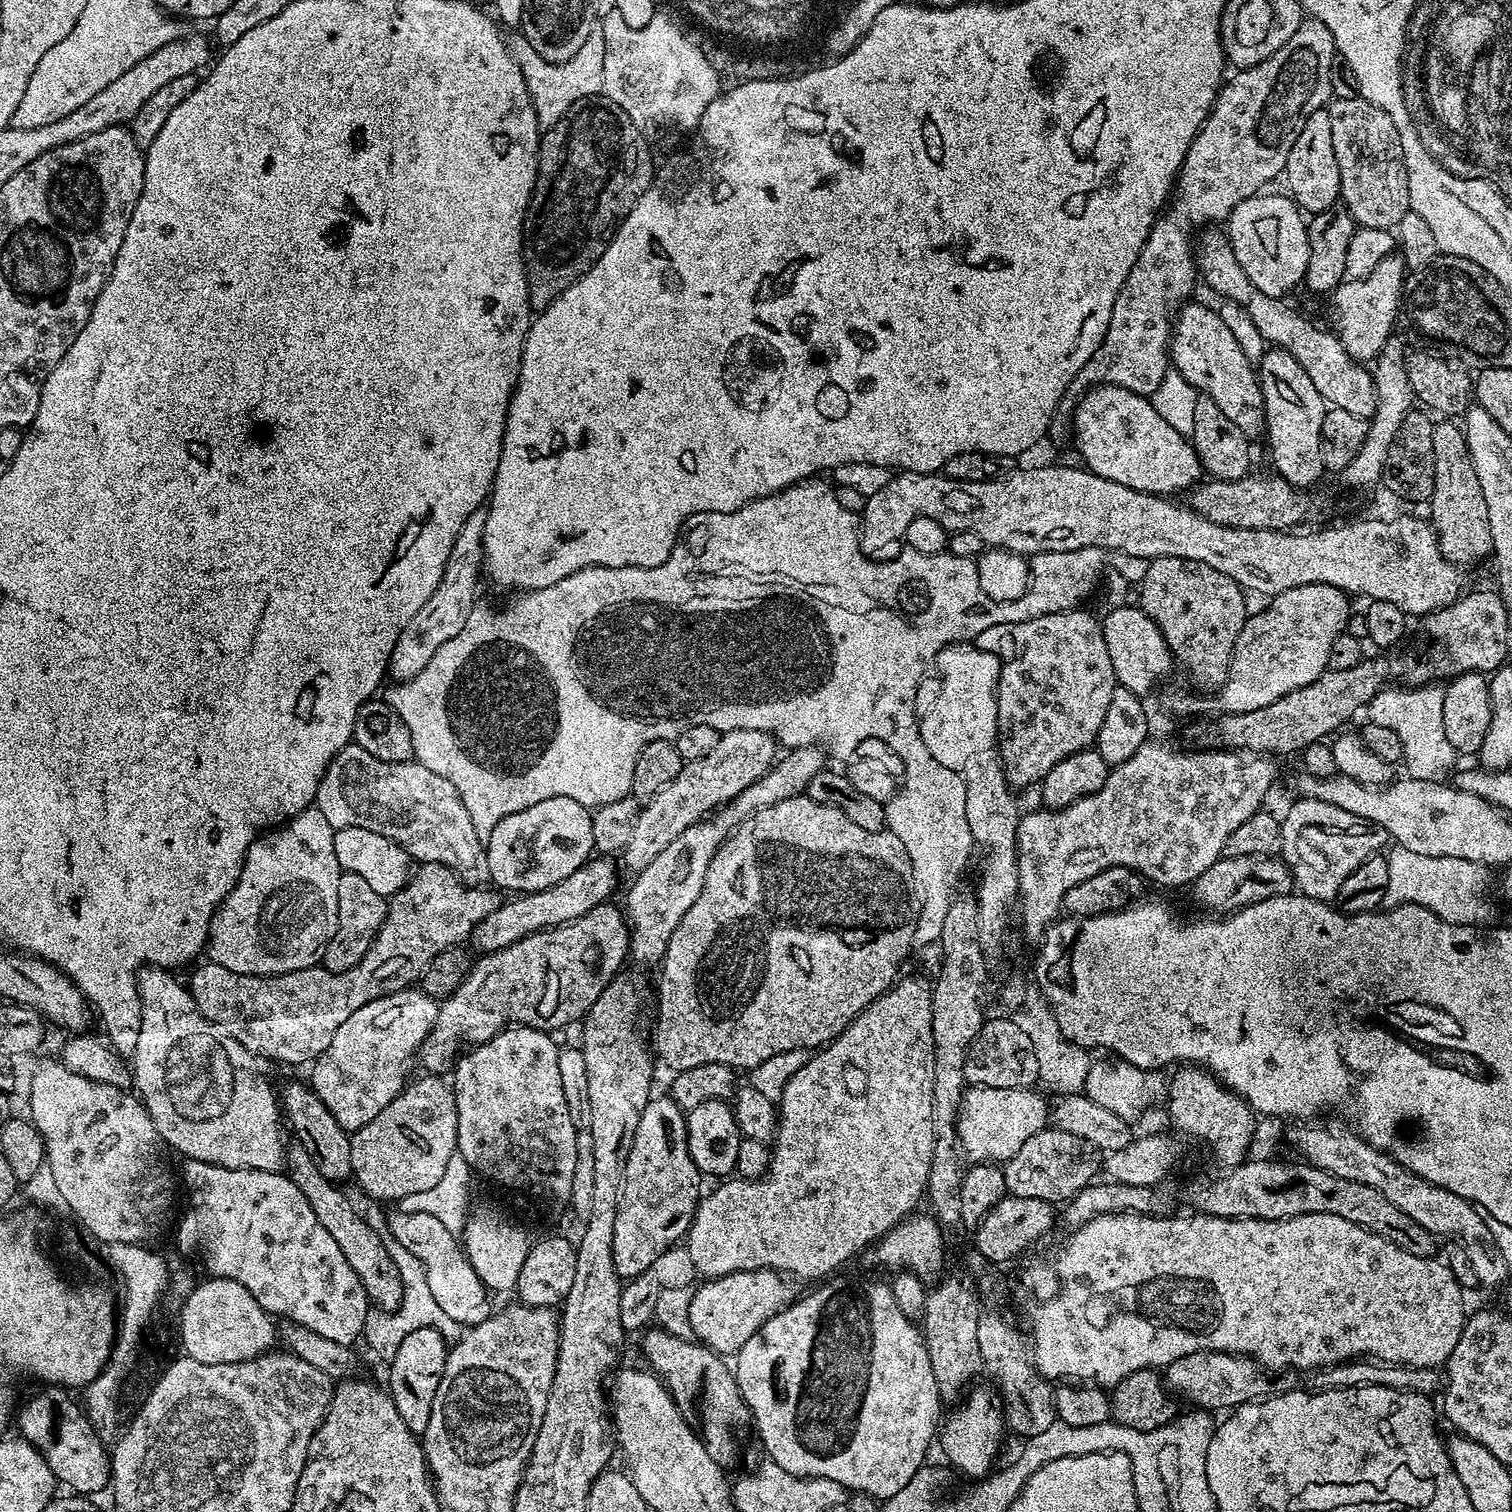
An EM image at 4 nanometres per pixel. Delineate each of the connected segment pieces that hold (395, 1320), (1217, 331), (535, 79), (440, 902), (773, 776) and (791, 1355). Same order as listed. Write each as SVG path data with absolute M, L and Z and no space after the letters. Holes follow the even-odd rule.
M392 1242L387 1247L394 1266L402 1278L402 1286L404 1287L402 1302L394 1312L369 1310L366 1314L366 1322L362 1333L363 1343L368 1343L369 1350L378 1359L384 1360L383 1362L390 1362L394 1358L394 1354L398 1354L398 1346L402 1342L402 1338L406 1338L406 1334L410 1334L410 1330L433 1328L444 1337L445 1341L455 1342L459 1340L462 1335L462 1325L450 1318L442 1310L442 1306L438 1306L438 1302L434 1302L434 1298L428 1289L422 1262L418 1258L414 1258L414 1254L410 1254L401 1244Z
M1184 302L1179 305L1178 311L1174 316L1172 325L1172 338L1170 341L1170 364L1175 371L1182 374L1182 378L1186 378L1186 382L1190 382L1196 387L1197 393L1214 398L1214 403L1222 410L1222 414L1226 414L1226 418L1230 418L1230 422L1234 422L1234 426L1238 426L1238 430L1242 430L1242 434L1249 438L1255 436L1263 437L1264 431L1264 395L1260 389L1260 381L1258 379L1257 369L1254 367L1253 361L1246 358L1246 354L1242 354L1242 346L1238 346L1238 341L1234 338L1234 334L1230 334L1226 322L1222 322L1219 311L1215 307L1207 308L1204 304L1196 304L1191 308L1191 303ZM1192 320L1192 344L1188 340L1184 340L1188 336L1188 323Z
M593 26L590 30L590 38L582 42L582 50L574 54L566 62L550 62L542 58L530 46L528 39L524 37L523 31L512 30L507 33L508 49L518 62L522 70L522 78L526 78L526 90L532 99L532 105L536 111L536 117L541 129L553 128L574 105L582 100L596 98L604 91L604 63L606 62L606 42L599 26Z
M421 863L417 868L420 869L417 872L415 869L409 875L408 883L388 900L386 918L373 938L370 950L366 950L358 966L345 972L331 972L323 966L317 966L294 970L281 976L251 976L234 974L234 970L226 970L226 966L204 962L193 974L192 984L190 983L190 991L198 1010L206 1019L214 1022L214 1026L246 1046L246 1050L255 1052L257 1057L270 1056L284 1064L311 1065L322 1054L322 1050L330 1046L334 1030L338 1030L338 1026L342 1026L342 1022L346 1022L346 1018L350 1018L354 1010L366 1006L366 1002L374 1002L376 998L409 987L410 980L404 977L407 972L419 973L436 955L448 948L463 945L471 937L478 922L482 922L482 918L486 918L488 914L494 914L494 910L498 910L502 903L499 891L488 886L465 884L445 864Z
M823 747L793 748L784 755L773 763L762 778L758 778L758 782L746 786L742 794L723 805L711 818L699 820L682 830L682 834L678 834L678 838L674 838L674 842L670 842L670 846L666 846L666 850L654 858L654 862L650 862L650 866L635 873L636 881L628 892L626 903L626 919L630 925L630 956L633 961L636 959L640 964L653 965L663 961L670 934L678 930L678 922L686 918L686 910L698 902L698 894L702 894L702 886L706 886L706 870L710 870L714 854L718 854L729 835L745 818L766 806L774 806L774 802L807 793L810 778L825 771L826 753Z
M836 1279L821 1283L816 1286L821 1288L814 1289L809 1296L794 1300L789 1308L767 1320L735 1353L734 1375L740 1386L740 1393L752 1412L754 1429L760 1434L764 1448L768 1451L767 1459L795 1476L807 1476L809 1480L826 1478L830 1482L838 1482L849 1493L863 1494L877 1502L883 1502L898 1494L898 1490L902 1490L902 1486L906 1486L906 1482L910 1482L910 1478L914 1478L914 1474L925 1467L928 1447L937 1439L938 1427L942 1422L942 1397L938 1382L934 1382L934 1370L930 1370L930 1354L924 1345L921 1329L910 1318L906 1318L906 1314L902 1314L898 1302L894 1302L891 1287L887 1283L879 1284L876 1280Z

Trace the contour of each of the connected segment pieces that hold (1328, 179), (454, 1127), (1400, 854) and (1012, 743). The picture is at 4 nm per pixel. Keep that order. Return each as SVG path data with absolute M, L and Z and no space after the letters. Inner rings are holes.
M1321 110L1306 118L1302 134L1298 134L1294 146L1290 146L1282 180L1288 183L1287 195L1295 202L1301 213L1315 214L1337 207L1341 199L1339 170L1327 111Z
M436 1074L413 1079L366 1126L351 1133L351 1179L376 1200L402 1202L410 1194L434 1190L446 1174L446 1162L457 1155L458 1110L451 1083ZM413 1083L413 1084L412 1084Z
M1399 846L1393 849L1393 852L1387 853L1390 866L1390 886L1386 886L1385 905L1417 904L1430 910L1438 918L1453 924L1476 926L1481 923L1480 919L1488 912L1488 904L1484 901L1484 895L1488 892L1489 869L1485 865L1466 862L1466 858L1430 858L1426 854L1414 854L1414 850L1406 850Z
M1084 610L1051 612L1026 622L995 624L990 630L982 630L974 641L982 651L992 652L1001 662L997 700L997 736L999 764L1013 789L1039 785L1044 775L1058 762L1078 754L1083 748L1093 747L1098 730L1102 730L1102 718L1110 706L1110 697L1116 689L1114 666L1106 650L1104 626Z

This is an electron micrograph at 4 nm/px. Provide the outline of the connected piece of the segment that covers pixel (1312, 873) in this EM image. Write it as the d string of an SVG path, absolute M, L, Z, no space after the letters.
M1296 798L1289 806L1288 813L1283 813L1280 829L1282 838L1278 856L1290 870L1295 891L1301 896L1308 896L1311 900L1321 902L1335 901L1342 882L1346 882L1346 878L1350 878L1350 874L1354 874L1354 870L1358 870L1362 862L1377 855L1383 849L1380 847L1390 840L1388 832L1382 830L1382 826L1358 818L1346 810L1338 810L1338 806L1330 806L1330 802L1307 798Z

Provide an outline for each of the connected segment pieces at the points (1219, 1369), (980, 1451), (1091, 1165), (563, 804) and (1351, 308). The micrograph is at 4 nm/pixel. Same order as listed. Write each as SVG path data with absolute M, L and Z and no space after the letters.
M1195 1352L1186 1354L1174 1362L1165 1364L1162 1369L1164 1386L1181 1401L1189 1400L1189 1405L1200 1410L1224 1408L1231 1410L1239 1404L1269 1395L1269 1373L1248 1356L1238 1356L1235 1352Z
M973 1387L963 1397L964 1404L955 1410L954 1416L950 1417L949 1420L947 1417L943 1421L938 1444L944 1447L945 1458L962 1475L983 1478L993 1471L994 1465L997 1463L997 1461L995 1462L996 1455L1000 1452L1000 1443L1004 1440L1006 1425L1004 1423L1004 1409L1001 1401L994 1395L993 1389L991 1387L989 1387L990 1389L975 1388Z
M1046 1126L1041 1132L1034 1134L1034 1138L1029 1138L1022 1145L1022 1150L1018 1150L1018 1154L1014 1154L1014 1158L1010 1158L1003 1165L1006 1186L1011 1195L1018 1198L1042 1198L1053 1202L1059 1202L1059 1200L1067 1202L1077 1196L1097 1179L1101 1168L1102 1153L1094 1146L1090 1146L1090 1142L1086 1142L1086 1138L1078 1138L1078 1134L1066 1134L1066 1130L1051 1126Z
M546 798L546 802L534 802L534 806L502 818L486 847L488 874L497 889L509 888L512 894L541 892L562 882L562 878L570 878L574 870L588 863L594 852L592 812L574 798Z
M1400 254L1387 256L1378 262L1372 273L1361 280L1345 280L1330 294L1332 300L1331 331L1357 362L1372 362L1388 340L1393 339L1392 327L1400 312L1400 300L1406 296L1406 269Z

